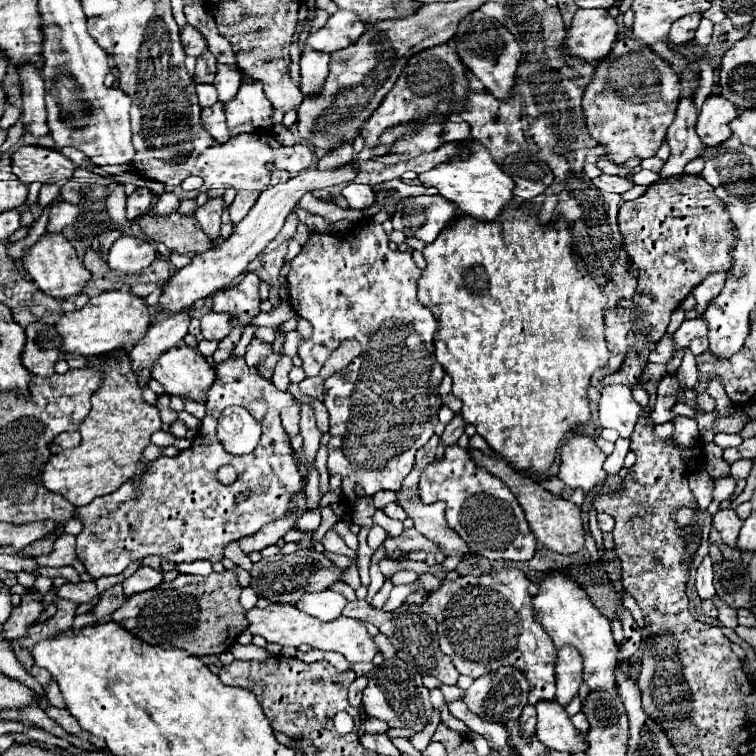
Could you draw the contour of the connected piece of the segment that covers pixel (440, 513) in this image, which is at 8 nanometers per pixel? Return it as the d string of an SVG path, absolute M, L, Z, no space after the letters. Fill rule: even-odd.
M399 490L397 504L407 512L407 516L413 520L415 528L423 536L429 536L429 540L439 544L445 556L449 556L451 550L467 550L467 544L461 540L461 536L453 532L445 522L445 502L421 504L419 490L413 492Z

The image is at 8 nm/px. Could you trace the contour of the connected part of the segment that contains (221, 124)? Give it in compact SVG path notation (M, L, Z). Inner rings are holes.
M217 102L217 104L213 104L213 108L205 108L201 112L201 124L219 142L227 142L231 138L231 132L225 124L225 112L223 112L221 102Z

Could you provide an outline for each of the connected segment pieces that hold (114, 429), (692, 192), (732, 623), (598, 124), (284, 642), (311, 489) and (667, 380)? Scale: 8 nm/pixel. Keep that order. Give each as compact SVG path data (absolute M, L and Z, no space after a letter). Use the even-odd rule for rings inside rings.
M107 360L103 386L91 398L91 412L81 422L81 444L71 450L53 454L43 468L43 482L49 492L65 496L73 506L87 506L99 496L113 494L121 484L131 480L143 450L149 446L153 432L161 428L159 410L149 406L131 370L131 362Z
M701 176L661 178L643 196L621 204L619 230L625 250L639 270L639 286L633 296L639 312L635 326L651 342L665 336L671 320L667 314L677 310L701 280L731 266L729 252L735 236L729 228L731 220L725 204Z
M717 596L713 598L713 602L717 604L717 608L719 608L719 622L723 624L723 626L727 626L727 628L737 628L737 612L733 610L733 608L729 608L723 600L719 600Z
M623 38L611 54L597 64L595 76L585 90L583 110L589 134L607 148L607 158L625 164L629 158L651 158L665 140L665 132L675 118L679 104L681 78L649 46L639 40ZM625 102L645 104L645 108L625 108Z
M269 604L267 608L253 608L247 612L247 620L251 634L263 636L267 642L275 642L281 646L295 646L299 648L301 644L309 644L311 648L317 650L331 650L343 654L349 662L373 662L373 656L379 652L375 640L367 634L365 626L359 620L353 618L337 618L335 622L321 622L293 604Z
M309 468L309 476L305 476L305 496L307 496L307 510L315 510L321 504L321 490L319 490L319 472Z
M667 375L665 376L657 389L657 395L675 395L680 390L680 385L678 383L676 375Z

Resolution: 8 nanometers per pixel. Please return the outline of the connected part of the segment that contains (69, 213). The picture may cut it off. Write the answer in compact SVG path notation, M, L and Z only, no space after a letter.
M53 202L49 208L49 222L47 222L47 232L61 232L65 226L71 226L77 222L81 210L75 204L69 202Z

